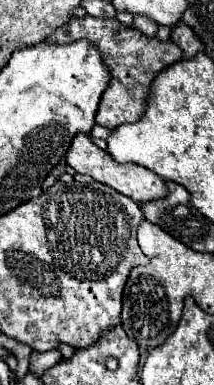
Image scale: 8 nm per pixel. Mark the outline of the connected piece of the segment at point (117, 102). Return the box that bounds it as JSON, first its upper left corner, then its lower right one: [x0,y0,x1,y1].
[46,16,182,130]

